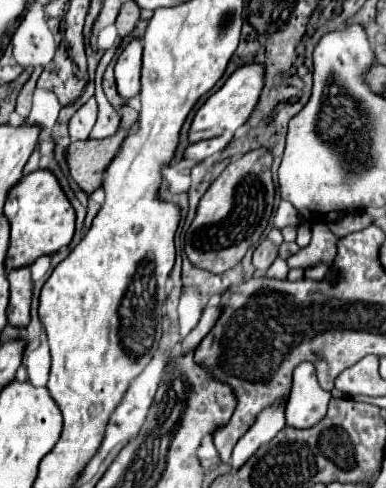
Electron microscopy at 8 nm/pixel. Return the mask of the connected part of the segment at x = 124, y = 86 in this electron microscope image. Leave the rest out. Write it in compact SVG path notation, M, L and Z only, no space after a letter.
M134 39L118 57L114 67L116 91L124 99L124 105L140 93L140 67L142 67L142 45Z

